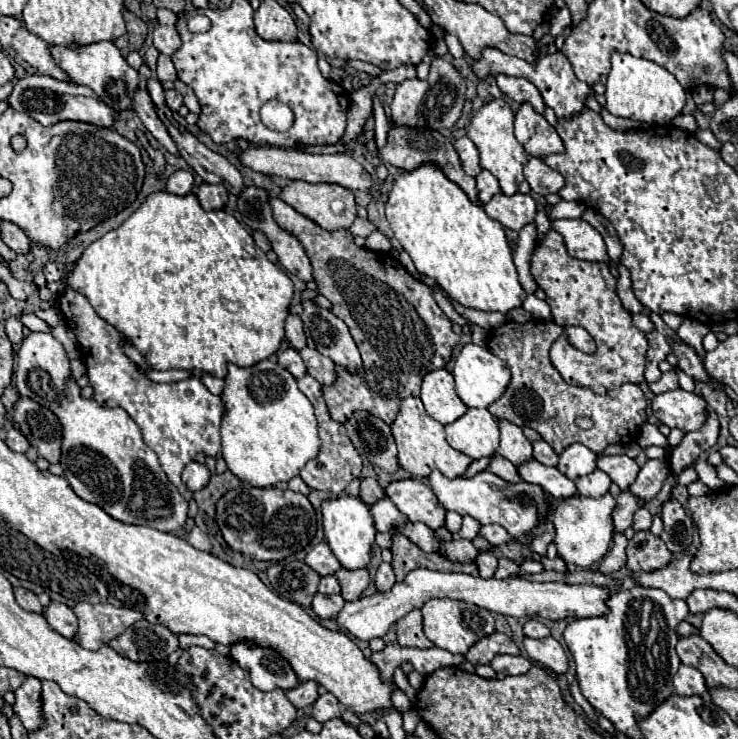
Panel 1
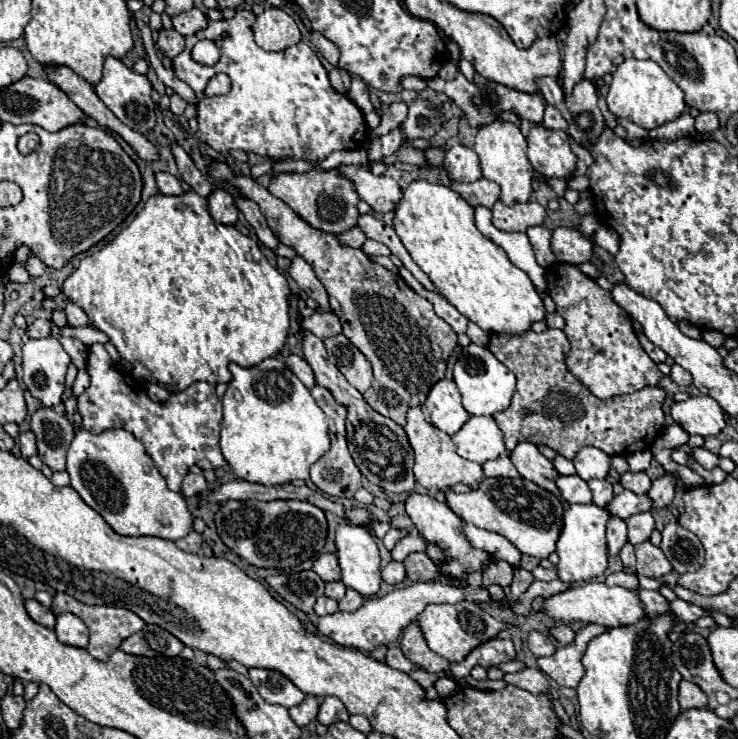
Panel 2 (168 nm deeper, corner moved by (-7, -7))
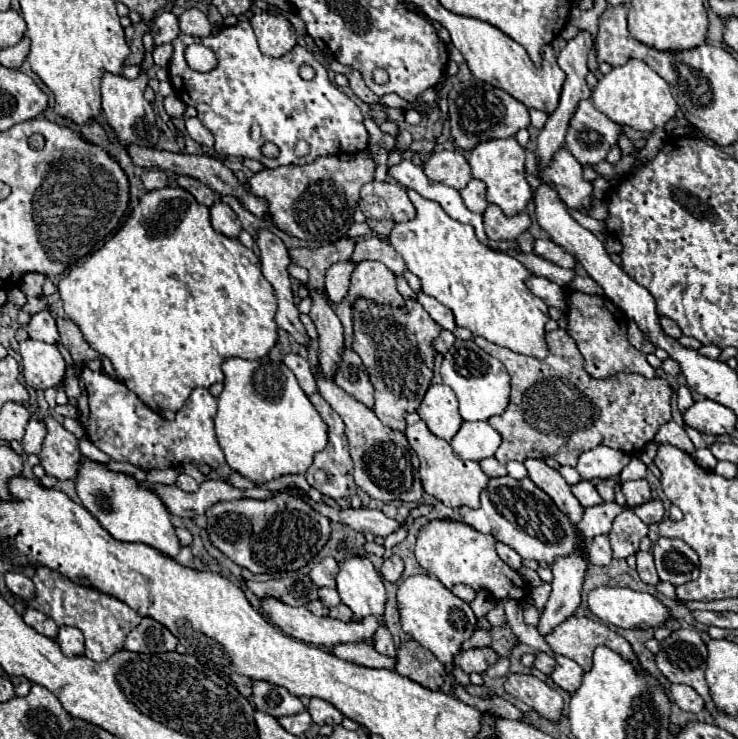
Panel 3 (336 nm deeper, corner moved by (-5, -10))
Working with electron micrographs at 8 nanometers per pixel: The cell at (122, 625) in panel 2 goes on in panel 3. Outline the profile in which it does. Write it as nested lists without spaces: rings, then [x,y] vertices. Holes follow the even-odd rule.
[[[40,567],[34,575],[34,585],[36,585],[36,599],[28,601],[28,607],[34,607],[42,613],[46,613],[48,617],[52,617],[56,621],[56,625],[72,625],[78,627],[84,633],[86,639],[86,657],[92,661],[106,661],[110,659],[116,651],[122,649],[122,643],[126,641],[128,633],[138,627],[138,623],[142,621],[142,617],[126,607],[126,603],[110,597],[110,595],[102,595],[90,587],[74,587],[72,583],[66,583],[66,579],[62,579],[62,575],[54,575],[52,571],[46,571],[46,567]]]

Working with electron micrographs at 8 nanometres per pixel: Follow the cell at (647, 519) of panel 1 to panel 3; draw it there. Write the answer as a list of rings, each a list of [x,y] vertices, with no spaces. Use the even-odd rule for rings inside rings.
[[[632,509],[622,511],[612,525],[610,531],[610,543],[614,549],[614,557],[628,557],[634,555],[638,551],[638,543],[642,537],[648,535],[648,525],[638,519],[638,515],[634,515]]]

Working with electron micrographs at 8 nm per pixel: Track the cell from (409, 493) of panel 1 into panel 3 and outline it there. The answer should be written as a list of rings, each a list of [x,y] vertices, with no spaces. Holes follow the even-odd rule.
[[[432,519],[428,521],[416,541],[416,559],[418,563],[434,577],[442,581],[444,587],[452,587],[456,583],[466,583],[474,591],[488,591],[492,593],[494,599],[504,599],[510,597],[514,601],[520,601],[530,593],[528,583],[514,571],[510,569],[494,551],[496,539],[492,535],[478,533],[466,523],[460,521],[450,521],[450,519]]]

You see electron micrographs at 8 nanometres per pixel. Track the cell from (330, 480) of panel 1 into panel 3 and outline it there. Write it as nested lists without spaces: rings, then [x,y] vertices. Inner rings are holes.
[[[320,393],[310,395],[310,403],[318,409],[318,413],[322,415],[322,419],[328,425],[328,445],[326,445],[324,451],[320,451],[314,457],[314,463],[306,471],[306,479],[316,491],[320,491],[326,497],[332,497],[332,499],[352,497],[352,495],[356,495],[356,483],[354,483],[354,477],[352,477],[352,459],[348,455],[348,441],[346,441],[346,435],[344,435],[344,423],[340,419],[340,415],[322,399]]]

